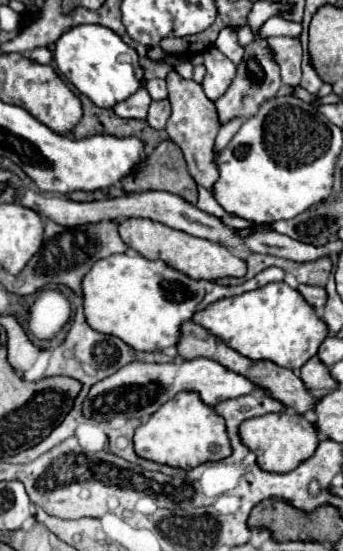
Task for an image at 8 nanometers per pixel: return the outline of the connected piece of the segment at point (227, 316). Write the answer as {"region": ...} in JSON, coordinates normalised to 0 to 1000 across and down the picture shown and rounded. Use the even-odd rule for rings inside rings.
{"region":[[[825,510],[778,514],[743,528],[638,543],[592,564],[574,564],[557,583],[598,593],[615,608],[708,648],[738,655],[778,652],[831,670],[878,670],[924,641],[930,626],[953,612],[942,579],[930,579],[918,561]]]}

